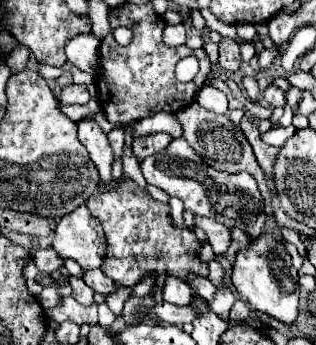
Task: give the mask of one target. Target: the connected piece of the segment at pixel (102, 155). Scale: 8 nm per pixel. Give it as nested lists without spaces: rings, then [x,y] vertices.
[[[83,118],[77,122],[77,136],[81,144],[87,148],[91,160],[97,164],[101,182],[107,182],[111,178],[111,164],[113,164],[113,150],[109,146],[107,134],[95,124],[93,118]]]

